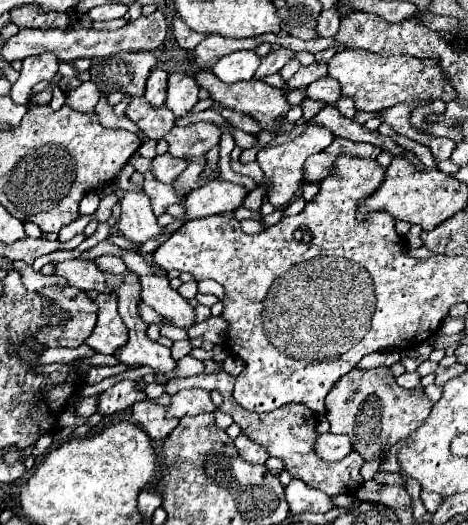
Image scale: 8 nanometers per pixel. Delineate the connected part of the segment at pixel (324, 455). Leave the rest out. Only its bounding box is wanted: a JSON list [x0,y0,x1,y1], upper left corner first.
[314,433,352,461]

